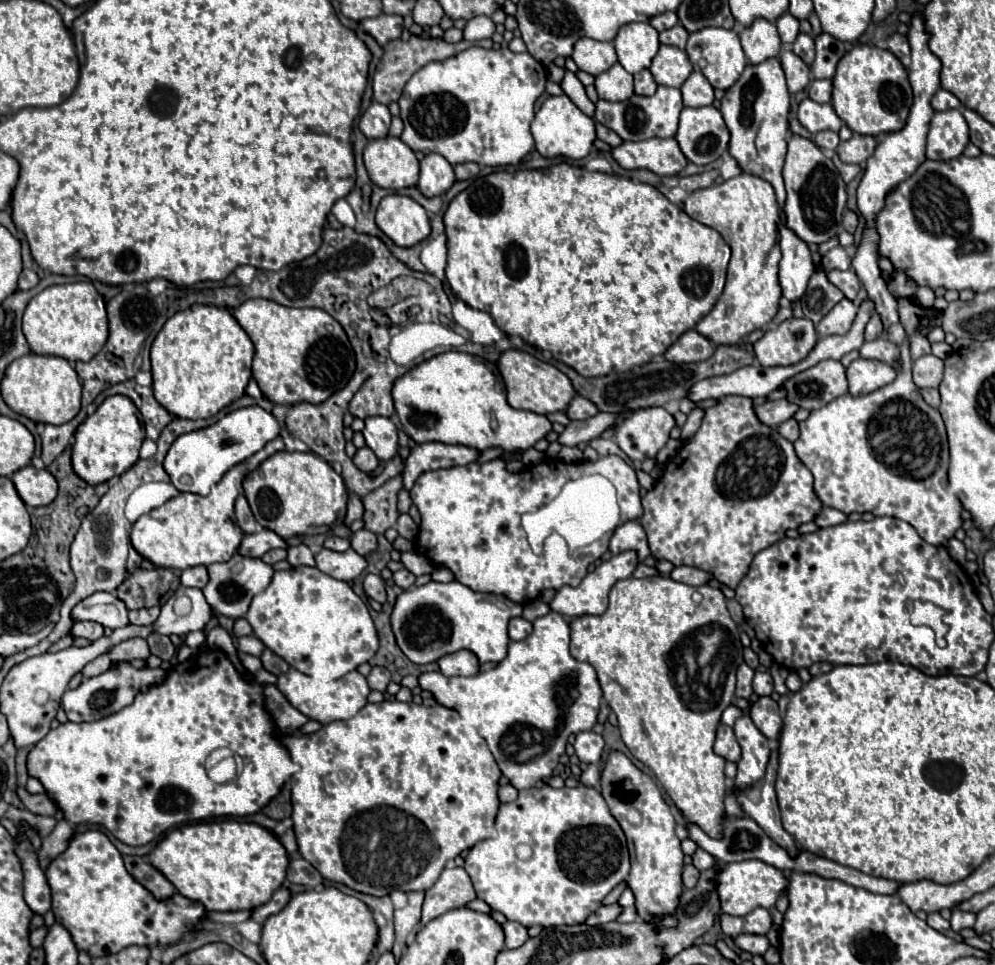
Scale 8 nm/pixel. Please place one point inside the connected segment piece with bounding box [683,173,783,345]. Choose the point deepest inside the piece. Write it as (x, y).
(744, 209)

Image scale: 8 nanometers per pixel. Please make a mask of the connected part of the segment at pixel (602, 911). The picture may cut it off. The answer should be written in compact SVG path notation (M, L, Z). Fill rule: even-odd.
M611 903L611 905L603 905L599 907L585 923L587 925L601 925L601 923L609 923L615 921L619 915L623 913L623 907L619 903Z

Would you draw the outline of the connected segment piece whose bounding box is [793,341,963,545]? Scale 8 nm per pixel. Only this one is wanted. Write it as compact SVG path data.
M907 341L901 345L901 357L903 357L903 369L897 373L895 381L879 387L877 391L869 393L869 395L861 395L861 397L851 397L849 393L843 395L843 397L837 397L835 401L831 401L829 405L825 405L823 409L817 409L817 411L811 411L809 417L805 421L799 423L799 439L793 443L795 445L795 453L797 457L807 465L807 469L813 473L815 477L815 495L819 497L819 501L825 505L825 507L833 507L833 509L839 509L843 511L845 515L849 513L873 513L873 515L889 515L889 517L895 517L895 519L901 519L901 521L907 521L911 523L917 533L931 545L947 545L947 541L955 535L955 531L961 527L961 511L963 511L963 505L961 501L957 499L957 495L949 489L949 481L947 481L947 467L949 467L949 449L947 449L947 435L945 435L945 425L943 425L943 419L939 415L939 411L931 405L927 405L919 393L919 387L913 383L911 379L911 357L909 357L909 347L907 347Z

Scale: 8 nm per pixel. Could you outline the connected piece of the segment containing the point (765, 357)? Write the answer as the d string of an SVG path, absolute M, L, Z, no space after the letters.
M807 317L785 319L779 329L767 331L755 345L755 357L763 367L787 367L803 361L817 345L819 335Z

